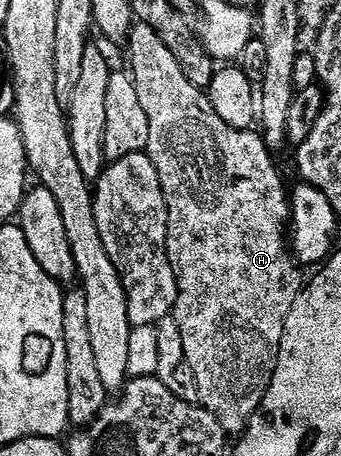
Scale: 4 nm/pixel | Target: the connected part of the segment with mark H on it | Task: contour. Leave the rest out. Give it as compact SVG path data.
M133 23L126 47L132 54L130 71L132 79L136 82L138 99L142 101L142 110L146 110L146 114L150 118L150 138L146 151L156 163L156 169L168 199L168 257L172 260L176 278L180 282L180 293L176 299L174 315L182 330L182 346L186 346L186 358L198 378L199 403L216 415L218 422L224 427L225 433L240 434L243 433L250 418L258 410L266 390L272 384L274 374L278 371L284 323L306 284L306 276L300 273L301 265L294 259L289 241L286 239L286 221L290 216L290 192L287 187L284 189L284 180L280 177L275 162L272 161L273 153L265 144L263 135L256 130L235 128L222 122L222 118L218 118L214 106L208 100L207 91L194 86L194 82L190 82L190 78L186 78L182 66L178 66L178 58L174 58L174 54L170 54L170 46L166 46L166 42L162 42L162 38L158 38L158 34L149 24Z

